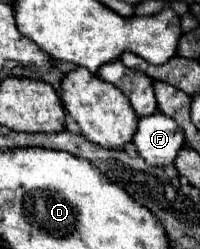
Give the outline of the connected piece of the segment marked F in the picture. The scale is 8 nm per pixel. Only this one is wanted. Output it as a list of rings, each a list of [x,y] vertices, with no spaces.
[[[166,114],[142,116],[134,134],[138,154],[152,166],[172,166],[184,146],[184,130]]]

